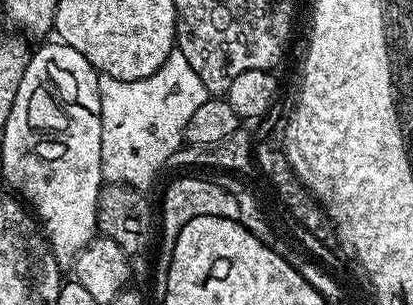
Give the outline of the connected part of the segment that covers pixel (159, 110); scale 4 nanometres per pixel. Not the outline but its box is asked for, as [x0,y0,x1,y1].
[100,49,210,187]

